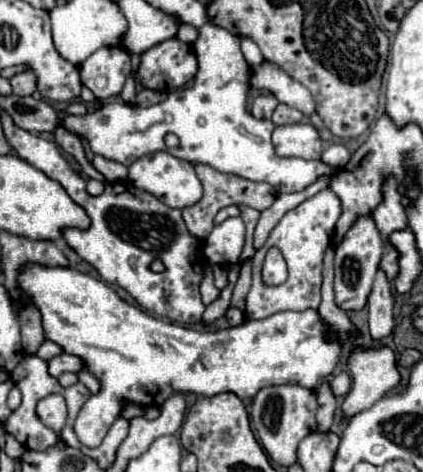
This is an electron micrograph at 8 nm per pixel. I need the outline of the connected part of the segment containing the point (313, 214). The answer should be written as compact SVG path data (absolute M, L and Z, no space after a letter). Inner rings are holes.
M322 189L296 209L288 211L282 221L272 229L266 245L256 251L252 257L252 287L246 297L246 319L264 319L278 311L304 311L318 309L320 305L320 287L322 287L322 255L330 245L334 235L334 225L340 217L340 199L330 191ZM270 247L278 247L288 263L288 279L282 285L268 287L260 277L264 255Z

